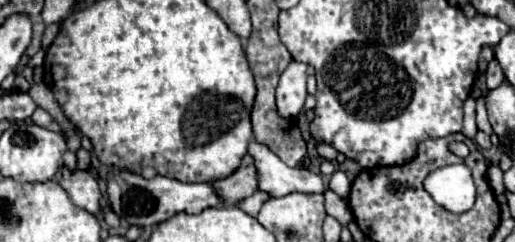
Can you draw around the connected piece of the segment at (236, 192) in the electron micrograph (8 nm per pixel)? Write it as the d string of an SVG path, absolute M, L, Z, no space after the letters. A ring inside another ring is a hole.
M246 154L234 174L210 184L214 186L214 192L220 198L222 206L236 206L240 200L256 192L256 170L252 158Z

